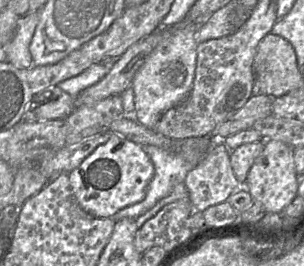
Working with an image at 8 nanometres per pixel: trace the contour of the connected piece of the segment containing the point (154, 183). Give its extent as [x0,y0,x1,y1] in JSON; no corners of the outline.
[110,136,214,220]

